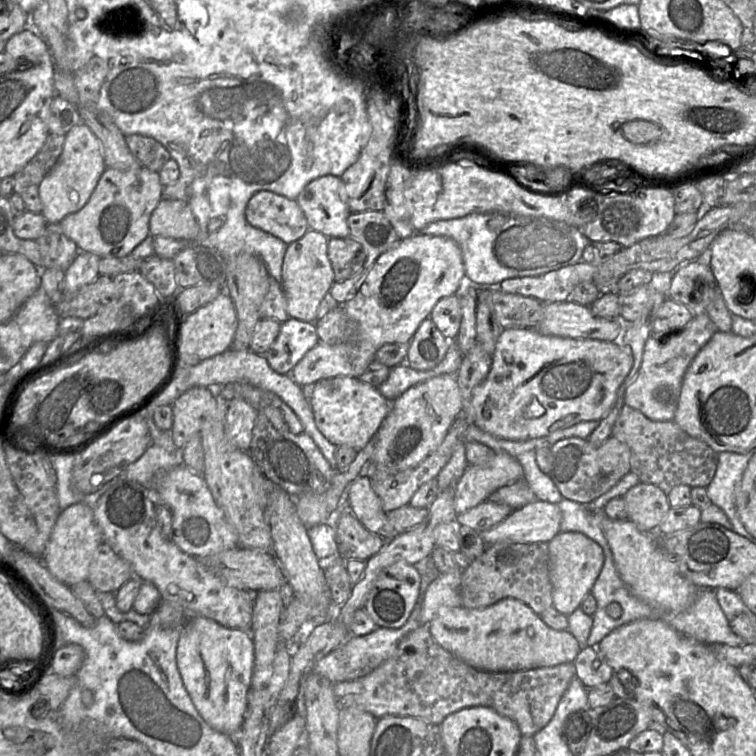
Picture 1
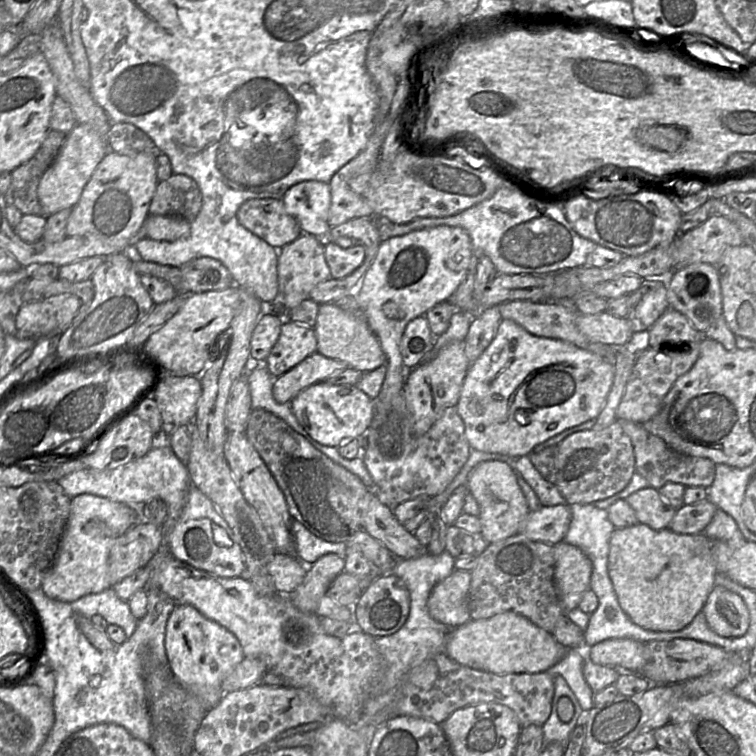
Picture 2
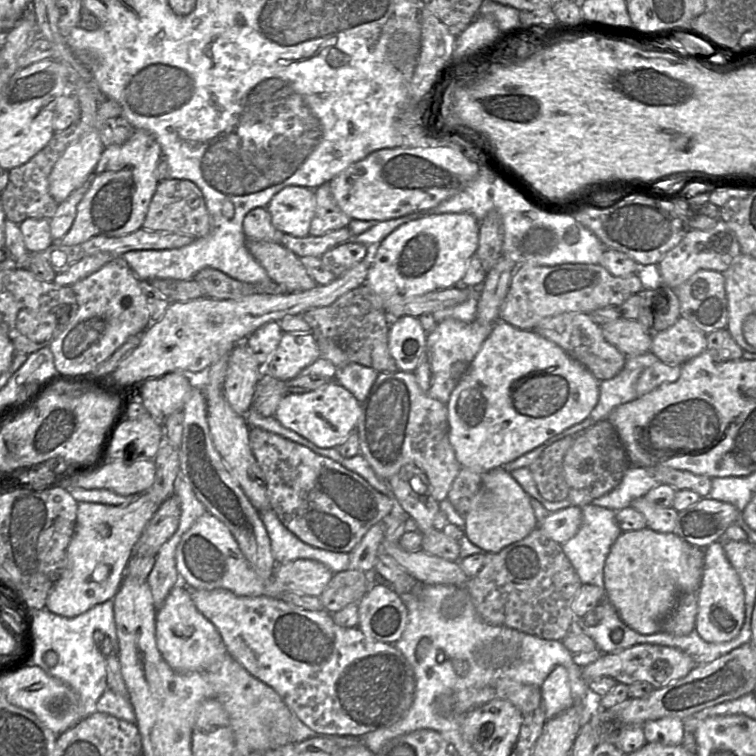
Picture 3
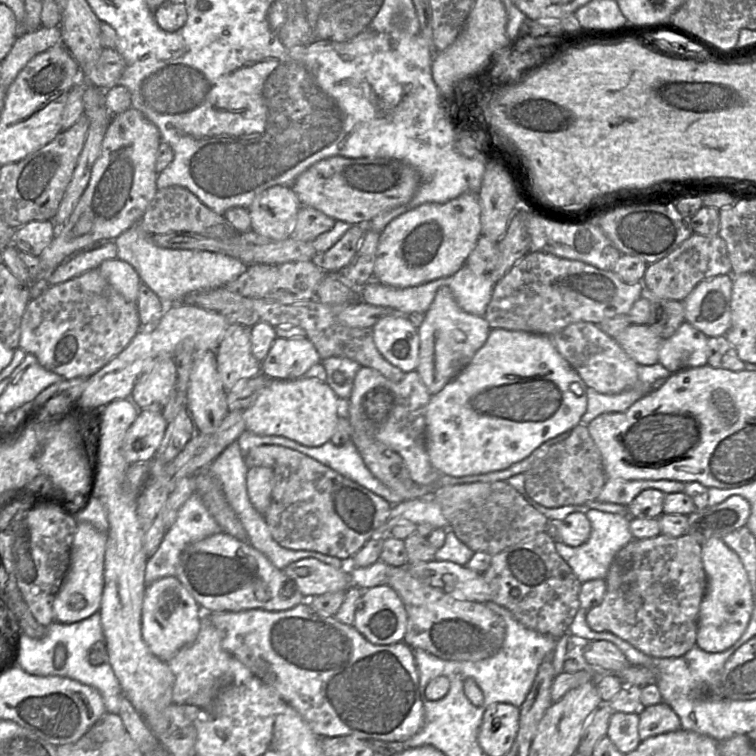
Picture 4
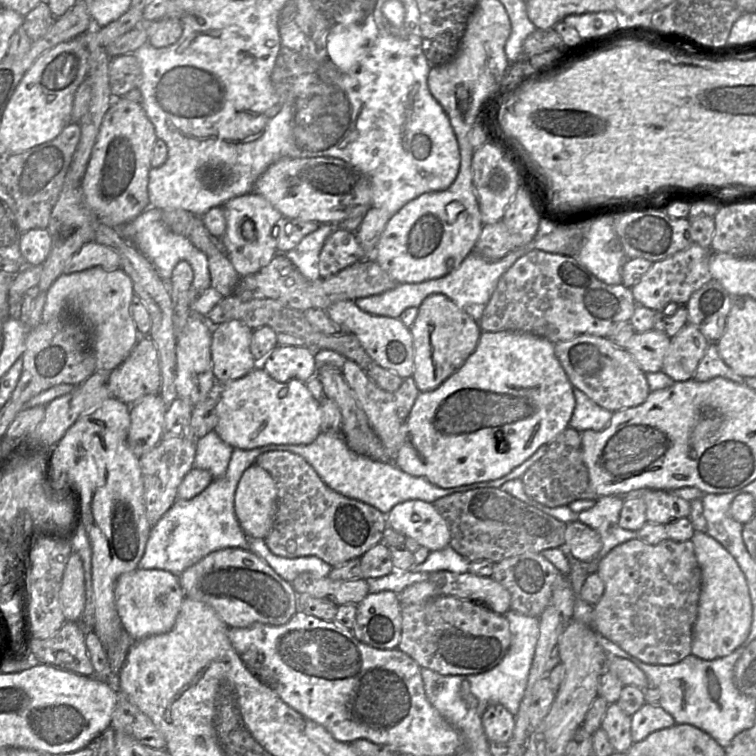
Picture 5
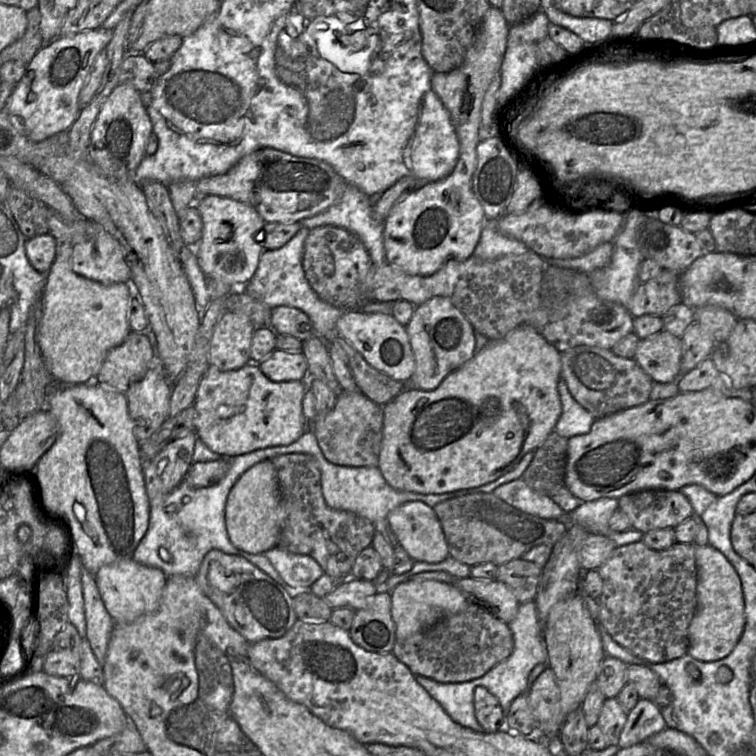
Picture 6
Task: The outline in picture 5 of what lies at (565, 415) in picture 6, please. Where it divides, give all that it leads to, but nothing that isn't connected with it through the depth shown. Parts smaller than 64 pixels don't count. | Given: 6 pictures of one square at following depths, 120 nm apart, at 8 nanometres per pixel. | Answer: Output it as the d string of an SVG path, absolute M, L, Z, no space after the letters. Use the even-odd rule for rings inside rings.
M574 386L573 394L575 408L568 426L579 432L584 430L598 431L605 428L614 412L602 408Z

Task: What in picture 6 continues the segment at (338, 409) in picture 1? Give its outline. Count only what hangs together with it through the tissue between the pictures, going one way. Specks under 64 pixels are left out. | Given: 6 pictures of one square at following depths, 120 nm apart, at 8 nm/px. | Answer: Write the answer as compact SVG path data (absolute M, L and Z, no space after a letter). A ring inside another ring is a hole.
M253 362L233 371L209 367L199 383L193 403L197 412L195 434L221 458L290 445L309 429L302 411L308 380L273 382Z

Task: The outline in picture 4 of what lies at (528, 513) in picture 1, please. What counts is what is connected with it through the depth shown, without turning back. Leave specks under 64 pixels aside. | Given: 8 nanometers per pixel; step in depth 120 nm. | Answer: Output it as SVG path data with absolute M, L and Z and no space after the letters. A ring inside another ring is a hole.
M583 510L570 513L563 520L550 520L547 532L564 544L577 547L585 543L591 534L591 524Z

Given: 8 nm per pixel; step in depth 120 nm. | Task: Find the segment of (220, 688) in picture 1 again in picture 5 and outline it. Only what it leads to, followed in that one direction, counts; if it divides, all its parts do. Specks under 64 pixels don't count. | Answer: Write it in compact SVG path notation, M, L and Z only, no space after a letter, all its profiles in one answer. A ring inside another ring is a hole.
M135 569L119 576L115 585L115 604L124 630L135 640L170 631L186 597L179 576L161 569Z

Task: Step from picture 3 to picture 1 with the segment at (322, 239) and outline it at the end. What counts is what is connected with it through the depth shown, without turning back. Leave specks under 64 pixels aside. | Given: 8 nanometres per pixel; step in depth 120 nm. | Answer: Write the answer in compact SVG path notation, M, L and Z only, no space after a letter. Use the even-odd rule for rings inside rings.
M383 211L351 213L347 223L350 237L361 243L366 253L361 272L368 273L377 258L400 241Z

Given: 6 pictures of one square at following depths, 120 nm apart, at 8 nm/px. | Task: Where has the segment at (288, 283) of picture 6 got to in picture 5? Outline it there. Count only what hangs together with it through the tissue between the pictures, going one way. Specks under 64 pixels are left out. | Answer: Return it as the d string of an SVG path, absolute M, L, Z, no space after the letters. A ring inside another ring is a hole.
M320 224L310 234L306 235L299 244L285 253L287 258L298 270L310 280L320 278L319 254L327 237L338 228L339 224Z

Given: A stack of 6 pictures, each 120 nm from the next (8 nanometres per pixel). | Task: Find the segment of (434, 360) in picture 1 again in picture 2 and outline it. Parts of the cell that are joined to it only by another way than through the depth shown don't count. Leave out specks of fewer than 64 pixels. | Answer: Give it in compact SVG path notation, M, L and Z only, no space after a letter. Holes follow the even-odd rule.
M424 316L411 320L406 325L400 342L400 353L404 367L411 370L427 360L427 355L432 350L434 341L435 336Z

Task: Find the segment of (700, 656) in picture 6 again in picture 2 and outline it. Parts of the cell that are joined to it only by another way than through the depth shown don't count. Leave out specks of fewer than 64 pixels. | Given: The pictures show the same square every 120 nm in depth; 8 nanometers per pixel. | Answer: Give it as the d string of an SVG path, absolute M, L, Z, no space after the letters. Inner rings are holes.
M723 586L713 587L702 611L709 627L722 637L741 637L749 628L746 604L738 594Z

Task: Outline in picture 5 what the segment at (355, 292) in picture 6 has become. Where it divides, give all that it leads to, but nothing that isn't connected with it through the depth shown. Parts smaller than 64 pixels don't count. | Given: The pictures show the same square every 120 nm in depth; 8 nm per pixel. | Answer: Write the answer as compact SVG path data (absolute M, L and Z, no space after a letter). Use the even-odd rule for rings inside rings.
M337 228L324 242L319 254L319 274L328 278L341 270L367 259L355 232Z

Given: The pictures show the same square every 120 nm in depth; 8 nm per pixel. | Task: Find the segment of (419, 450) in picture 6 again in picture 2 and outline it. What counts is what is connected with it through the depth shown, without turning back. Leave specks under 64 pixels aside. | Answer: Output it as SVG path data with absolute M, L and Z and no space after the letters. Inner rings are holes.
M502 319L492 342L478 357L478 359L470 365L462 385L456 409L463 420L465 437L472 450L501 454L517 459L519 457L529 455L536 445L550 439L562 431L577 426L588 420L596 419L605 404L606 398L614 381L614 376L614 365L607 362L599 355L581 349L567 341L535 336L513 320Z

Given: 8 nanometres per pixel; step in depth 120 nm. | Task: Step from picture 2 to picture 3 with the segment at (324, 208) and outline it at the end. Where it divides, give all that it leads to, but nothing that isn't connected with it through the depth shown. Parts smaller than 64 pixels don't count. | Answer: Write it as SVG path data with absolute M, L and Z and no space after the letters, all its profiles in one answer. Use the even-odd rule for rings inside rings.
M286 186L272 197L267 210L276 229L295 237L310 235L310 225L316 211L314 189Z

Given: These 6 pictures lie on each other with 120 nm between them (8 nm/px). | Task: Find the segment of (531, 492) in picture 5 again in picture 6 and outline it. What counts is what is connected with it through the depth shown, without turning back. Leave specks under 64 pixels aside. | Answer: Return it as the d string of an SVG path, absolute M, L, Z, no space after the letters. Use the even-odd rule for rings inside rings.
M552 432L534 451L534 457L521 479L534 491L549 495L556 486L563 486L566 474L568 439Z

